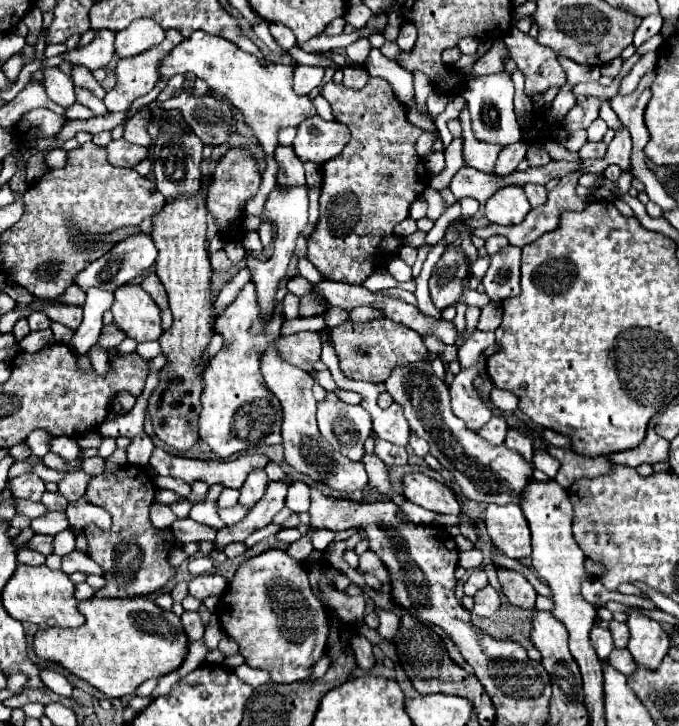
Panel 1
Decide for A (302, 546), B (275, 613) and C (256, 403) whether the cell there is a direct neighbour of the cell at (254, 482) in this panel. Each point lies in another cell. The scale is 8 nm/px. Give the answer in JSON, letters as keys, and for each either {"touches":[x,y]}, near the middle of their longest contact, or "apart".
{"A":"apart","B":"apart","C":"apart"}

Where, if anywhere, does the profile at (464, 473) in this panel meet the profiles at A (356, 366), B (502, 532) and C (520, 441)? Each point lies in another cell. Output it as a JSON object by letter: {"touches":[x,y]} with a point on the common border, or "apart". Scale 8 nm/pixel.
{"A":{"touches":[402,364]},"B":{"touches":[503,504]},"C":{"touches":[517,453]}}

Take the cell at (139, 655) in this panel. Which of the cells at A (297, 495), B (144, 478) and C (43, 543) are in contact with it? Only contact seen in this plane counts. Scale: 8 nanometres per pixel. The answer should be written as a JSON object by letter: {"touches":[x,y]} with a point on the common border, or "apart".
{"A":"apart","B":{"touches":[120,598]},"C":"apart"}

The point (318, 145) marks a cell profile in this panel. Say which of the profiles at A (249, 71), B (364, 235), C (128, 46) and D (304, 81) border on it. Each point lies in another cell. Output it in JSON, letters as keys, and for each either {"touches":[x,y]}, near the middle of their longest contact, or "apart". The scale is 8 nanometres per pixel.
{"A":{"touches":[306,119]},"B":{"touches":[345,144]},"C":"apart","D":"apart"}

